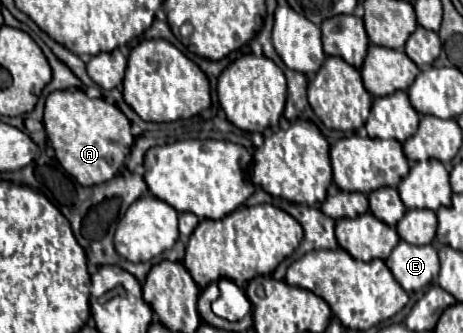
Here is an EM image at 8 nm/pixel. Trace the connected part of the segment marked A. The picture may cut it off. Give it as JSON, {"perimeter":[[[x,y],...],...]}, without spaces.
{"perimeter":[[[56,90],[46,98],[44,128],[58,162],[80,186],[94,186],[114,178],[134,144],[130,122],[118,106],[108,104],[104,98],[92,100],[80,90]]]}

